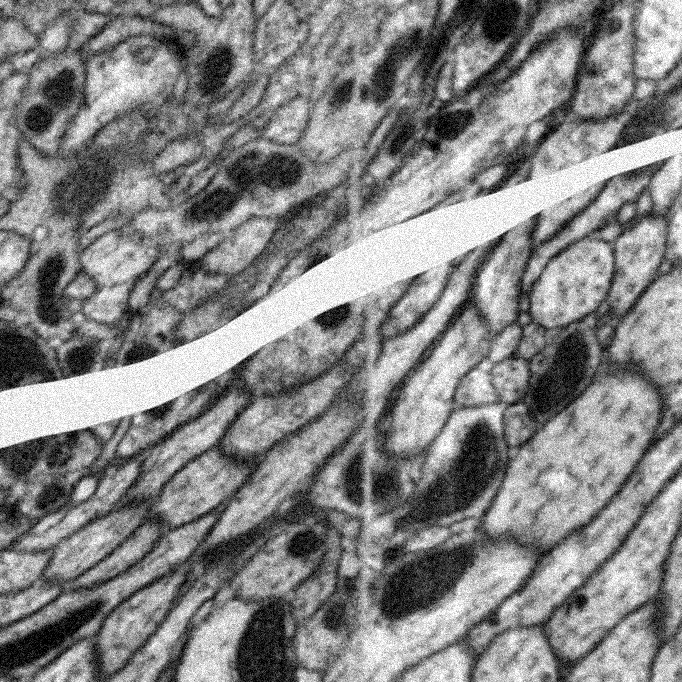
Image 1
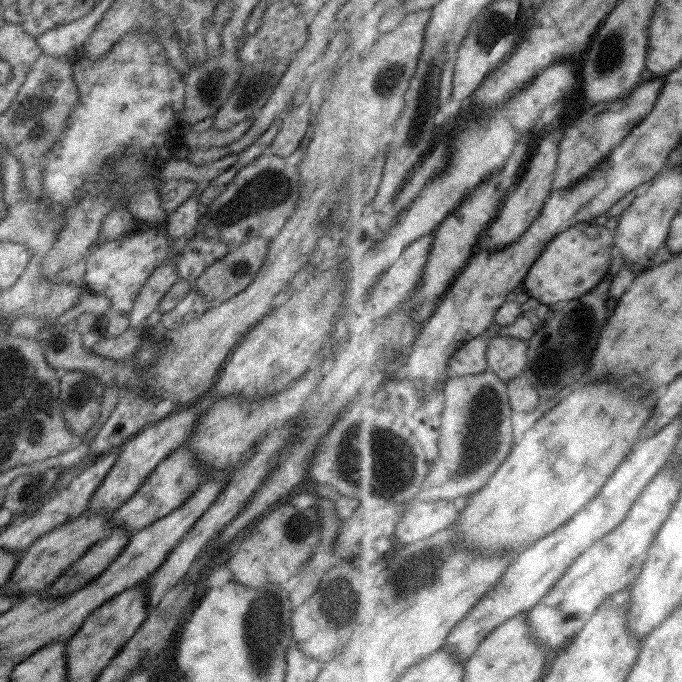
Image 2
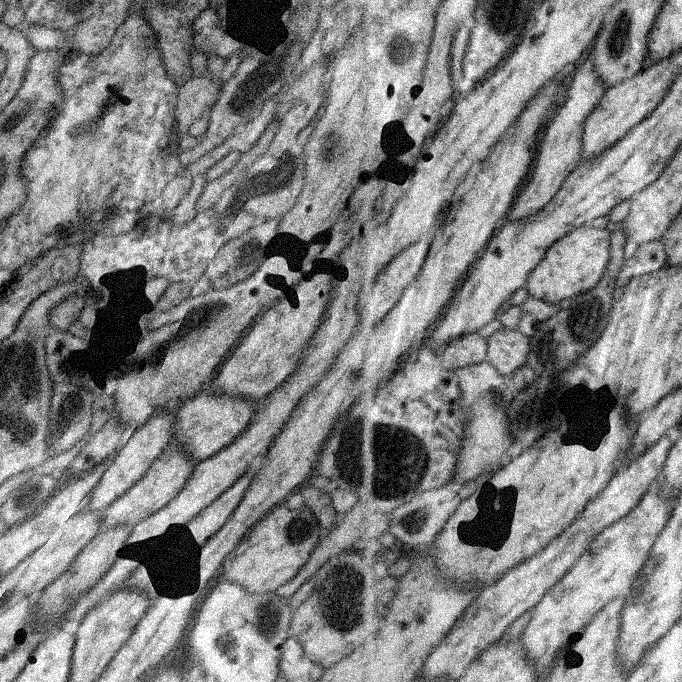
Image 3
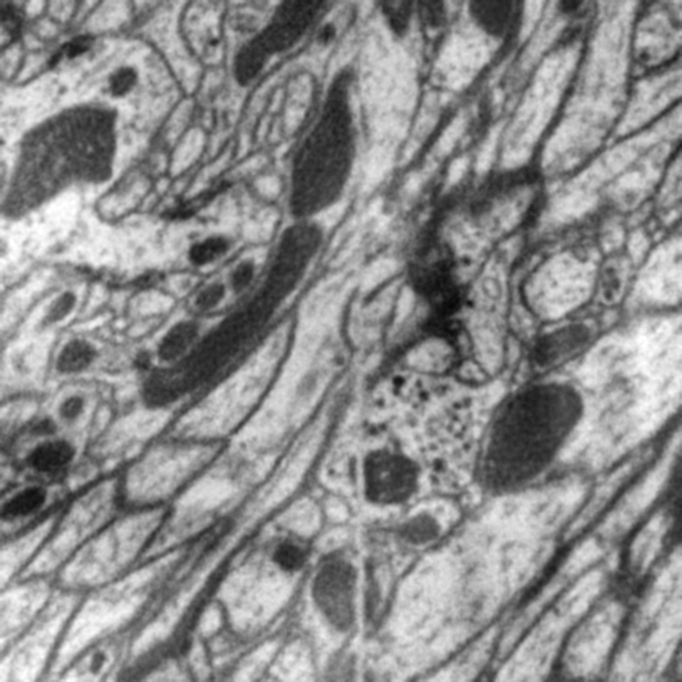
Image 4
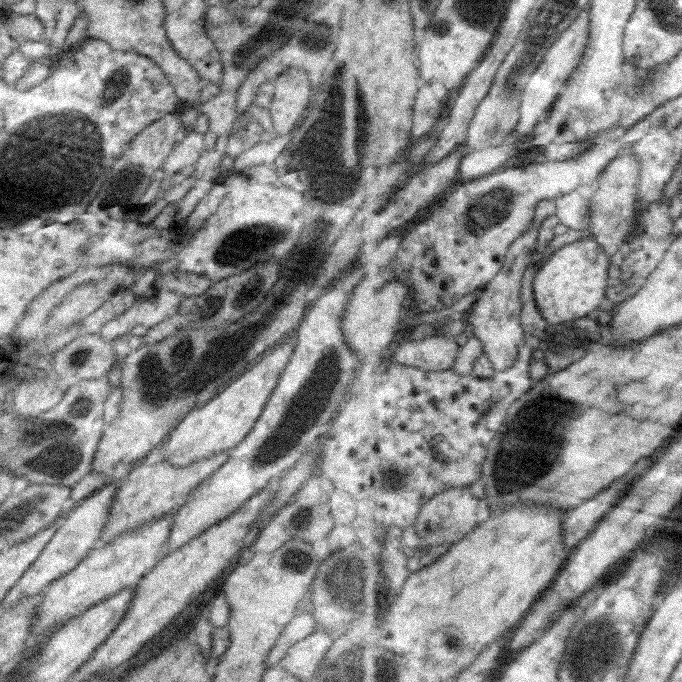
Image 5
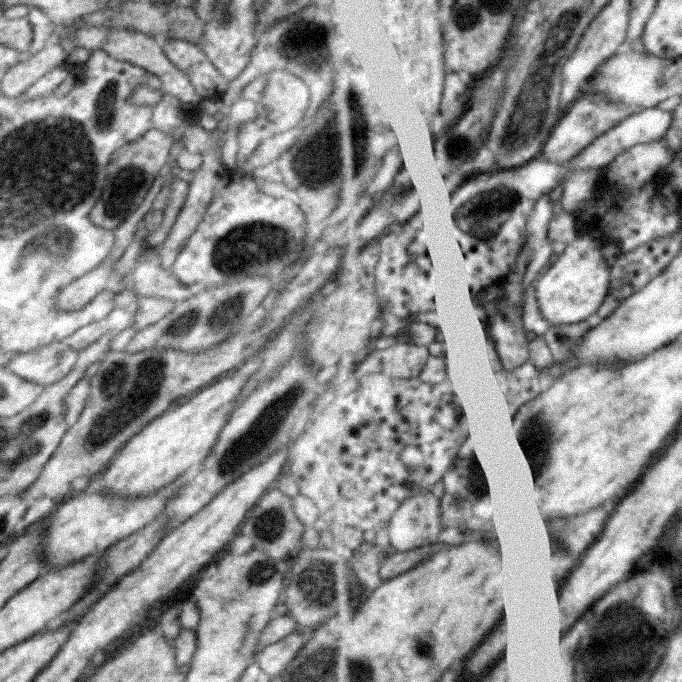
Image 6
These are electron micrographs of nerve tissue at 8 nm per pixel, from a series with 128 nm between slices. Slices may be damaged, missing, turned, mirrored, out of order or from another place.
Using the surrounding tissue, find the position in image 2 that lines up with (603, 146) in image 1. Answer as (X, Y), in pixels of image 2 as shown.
(612, 147)

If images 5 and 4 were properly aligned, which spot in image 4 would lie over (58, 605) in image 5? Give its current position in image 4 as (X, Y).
(48, 607)

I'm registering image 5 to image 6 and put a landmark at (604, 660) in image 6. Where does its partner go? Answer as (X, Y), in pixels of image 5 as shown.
(586, 665)

